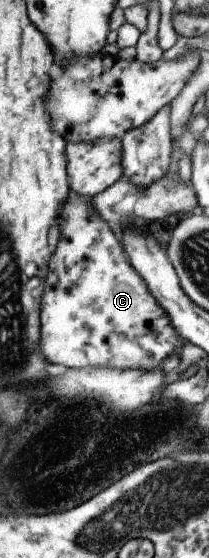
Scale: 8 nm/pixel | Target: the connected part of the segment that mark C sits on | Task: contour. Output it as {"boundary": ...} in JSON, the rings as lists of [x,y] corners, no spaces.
{"boundary":[[[67,198],[56,225],[60,239],[48,264],[39,313],[39,350],[49,367],[151,369],[173,350],[179,354],[187,342],[177,336],[89,202],[72,204]]]}

